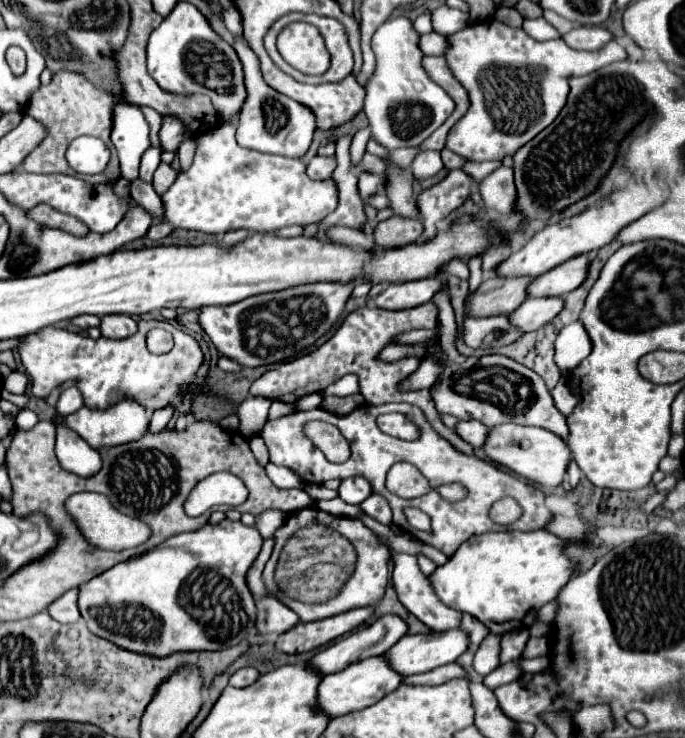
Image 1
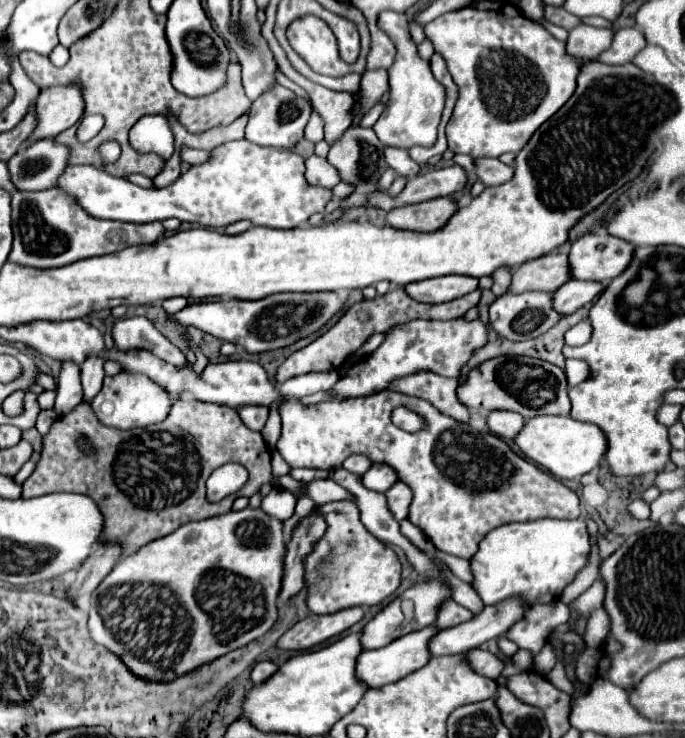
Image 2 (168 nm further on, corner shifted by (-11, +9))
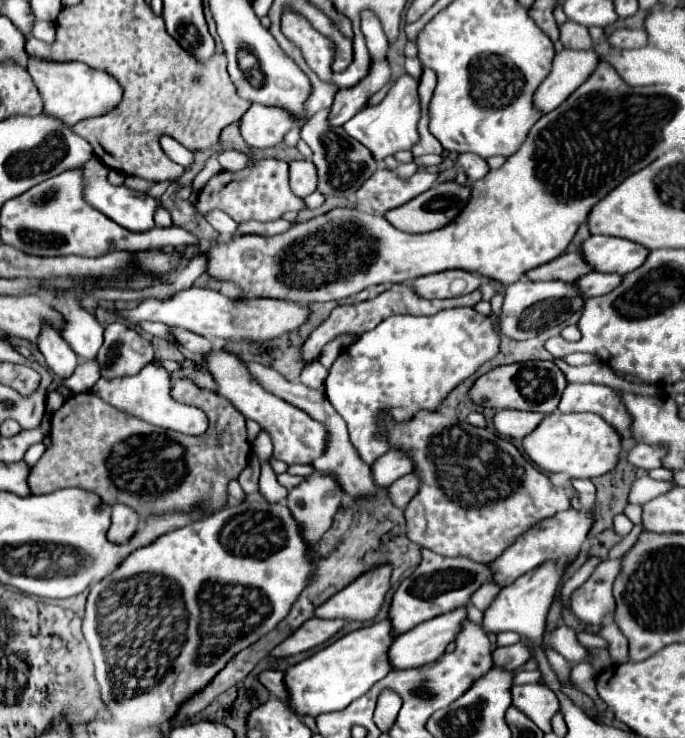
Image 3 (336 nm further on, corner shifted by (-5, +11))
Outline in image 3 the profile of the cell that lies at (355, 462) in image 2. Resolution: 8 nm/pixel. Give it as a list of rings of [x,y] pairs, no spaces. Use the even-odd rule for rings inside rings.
[[[456,307],[456,309],[444,309],[442,313],[430,315],[430,317],[414,317],[414,315],[392,315],[384,319],[376,329],[360,335],[360,339],[350,345],[330,367],[328,379],[326,379],[326,397],[332,403],[332,407],[344,417],[350,431],[350,441],[362,461],[372,465],[380,455],[384,455],[390,447],[388,443],[378,437],[376,427],[376,415],[380,411],[390,411],[390,415],[396,421],[410,419],[420,409],[434,411],[444,397],[466,377],[476,373],[476,369],[492,359],[498,353],[500,337],[494,329],[494,323],[490,317],[476,313],[472,307]]]

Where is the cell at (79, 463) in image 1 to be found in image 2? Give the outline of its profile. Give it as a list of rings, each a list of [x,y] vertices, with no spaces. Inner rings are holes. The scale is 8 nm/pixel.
[[[64,361],[58,377],[56,405],[54,411],[58,415],[66,415],[82,401],[82,385],[80,385],[80,365],[74,361]]]

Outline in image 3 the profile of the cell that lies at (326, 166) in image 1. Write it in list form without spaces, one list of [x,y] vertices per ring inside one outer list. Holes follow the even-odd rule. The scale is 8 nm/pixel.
[[[292,161],[290,163],[290,187],[294,195],[308,197],[318,187],[318,173],[312,161]]]

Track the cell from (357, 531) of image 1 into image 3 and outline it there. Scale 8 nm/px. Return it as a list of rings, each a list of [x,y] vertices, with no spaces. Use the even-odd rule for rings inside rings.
[[[382,565],[382,569],[374,569],[374,573],[362,573],[358,581],[352,581],[342,593],[336,593],[330,601],[320,605],[314,615],[320,619],[372,619],[390,589],[390,575],[390,565]]]

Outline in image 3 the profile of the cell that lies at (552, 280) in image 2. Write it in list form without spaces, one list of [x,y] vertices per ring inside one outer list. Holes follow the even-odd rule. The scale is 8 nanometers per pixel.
[[[578,251],[574,253],[564,253],[560,257],[556,257],[554,261],[534,267],[530,271],[526,271],[526,279],[530,281],[566,281],[566,283],[574,283],[578,277],[590,273],[590,265],[582,259],[582,255]]]

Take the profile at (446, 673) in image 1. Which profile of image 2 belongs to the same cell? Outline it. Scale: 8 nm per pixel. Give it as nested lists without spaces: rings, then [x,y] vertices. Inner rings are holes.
[[[472,649],[468,653],[468,659],[470,659],[470,665],[474,671],[478,671],[480,675],[486,675],[490,679],[498,679],[498,675],[502,673],[504,669],[504,661],[488,651],[482,651],[482,649]]]

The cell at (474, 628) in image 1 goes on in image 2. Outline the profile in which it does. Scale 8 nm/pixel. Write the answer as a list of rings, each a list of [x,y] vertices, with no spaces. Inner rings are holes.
[[[562,601],[536,605],[528,609],[524,619],[518,621],[506,633],[506,637],[510,637],[520,649],[526,649],[532,655],[538,655],[542,647],[548,643],[554,627],[568,623],[568,619],[570,619],[570,609]]]

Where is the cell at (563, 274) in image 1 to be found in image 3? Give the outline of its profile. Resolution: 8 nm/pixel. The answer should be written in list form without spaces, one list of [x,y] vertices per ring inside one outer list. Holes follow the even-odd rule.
[[[592,235],[580,245],[580,253],[594,265],[594,271],[626,275],[646,261],[648,249],[620,237]]]

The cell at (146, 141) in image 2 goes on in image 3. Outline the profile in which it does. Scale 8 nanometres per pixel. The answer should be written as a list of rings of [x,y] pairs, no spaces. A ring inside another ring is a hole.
[[[162,135],[160,137],[160,147],[162,147],[162,151],[174,161],[174,163],[178,163],[178,165],[182,165],[182,167],[188,167],[192,161],[194,161],[194,157],[192,157],[192,151],[188,151],[184,145],[180,145],[176,139],[172,139],[170,135]]]

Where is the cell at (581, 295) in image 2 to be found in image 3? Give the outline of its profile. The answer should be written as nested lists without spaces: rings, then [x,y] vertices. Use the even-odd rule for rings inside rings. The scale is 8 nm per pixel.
[[[592,271],[574,285],[578,285],[578,289],[582,289],[582,293],[586,293],[586,299],[588,299],[588,297],[596,297],[596,295],[604,295],[604,293],[612,291],[620,281],[622,281],[620,275]]]

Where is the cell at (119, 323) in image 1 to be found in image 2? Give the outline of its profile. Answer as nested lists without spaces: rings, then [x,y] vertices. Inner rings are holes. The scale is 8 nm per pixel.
[[[146,317],[120,319],[118,323],[114,323],[110,333],[118,351],[144,349],[176,367],[186,365],[186,357],[182,355],[182,351],[174,347],[166,337],[162,337]]]

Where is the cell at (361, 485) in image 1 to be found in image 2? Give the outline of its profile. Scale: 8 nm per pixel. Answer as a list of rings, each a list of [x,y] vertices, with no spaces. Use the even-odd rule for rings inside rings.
[[[374,463],[364,475],[362,475],[362,483],[372,489],[372,491],[380,491],[386,493],[394,483],[398,481],[398,473],[384,463]]]

